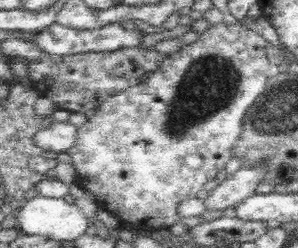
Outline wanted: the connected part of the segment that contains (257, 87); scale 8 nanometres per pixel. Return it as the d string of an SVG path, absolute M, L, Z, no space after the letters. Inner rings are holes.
M224 22L210 24L205 31L199 34L197 41L183 45L179 51L165 57L154 73L149 74L145 82L109 97L102 105L94 109L95 115L76 131L73 147L67 149L66 158L73 164L77 185L82 189L87 189L95 197L98 208L107 210L111 216L117 216L121 223L131 223L145 232L157 228L170 228L181 222L181 217L177 214L178 205L182 201L195 198L206 186L214 185L215 175L225 168L231 159L229 151L241 135L241 119L245 117L245 111L257 101L261 93L265 92L266 85L274 71L266 52L268 43L259 33L246 29L240 24L227 25Z

